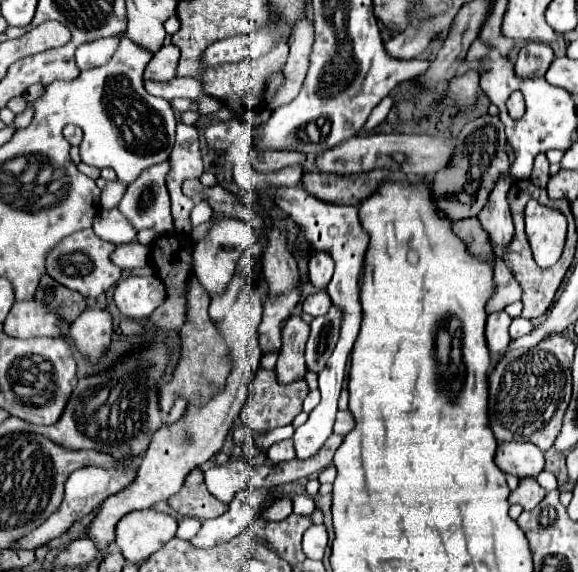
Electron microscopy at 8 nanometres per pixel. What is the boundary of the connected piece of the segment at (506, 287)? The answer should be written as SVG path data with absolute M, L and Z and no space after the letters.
M498 259L498 263L494 265L494 281L496 281L496 289L486 303L486 313L502 311L508 303L520 301L520 293L522 293L520 285L514 281L502 259Z

